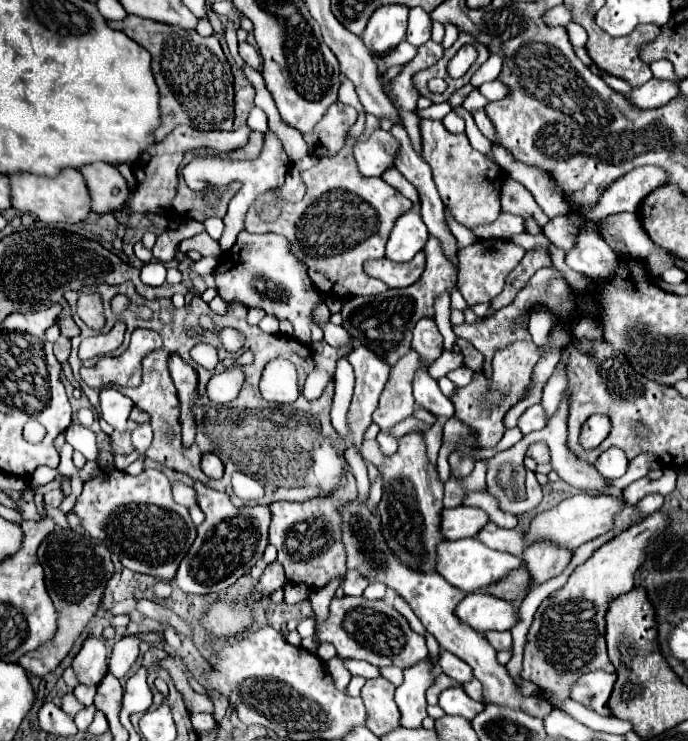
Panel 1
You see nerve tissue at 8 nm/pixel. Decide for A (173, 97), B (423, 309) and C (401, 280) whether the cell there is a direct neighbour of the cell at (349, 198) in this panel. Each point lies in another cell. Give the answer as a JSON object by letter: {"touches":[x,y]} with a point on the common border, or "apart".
{"A":"apart","B":{"touches":[365,295]},"C":{"touches":[370,275]}}

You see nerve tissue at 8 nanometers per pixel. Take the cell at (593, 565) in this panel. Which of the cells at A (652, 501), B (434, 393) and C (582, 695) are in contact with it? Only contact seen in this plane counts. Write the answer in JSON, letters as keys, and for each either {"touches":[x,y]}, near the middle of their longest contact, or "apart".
{"A":{"touches":[649,514]},"B":"apart","C":{"touches":[586,673]}}

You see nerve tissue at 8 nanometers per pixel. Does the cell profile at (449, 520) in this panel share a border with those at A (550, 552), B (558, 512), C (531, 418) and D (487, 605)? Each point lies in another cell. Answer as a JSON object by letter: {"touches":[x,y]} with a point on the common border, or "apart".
{"A":"apart","B":"apart","C":"apart","D":"apart"}

